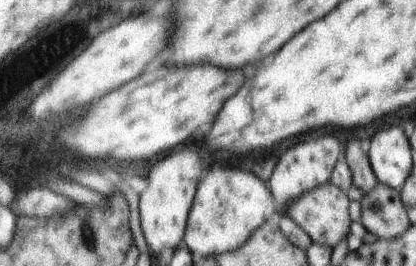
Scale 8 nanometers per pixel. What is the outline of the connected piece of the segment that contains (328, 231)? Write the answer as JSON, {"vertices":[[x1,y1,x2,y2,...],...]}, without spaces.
{"vertices":[[329,181,302,194,287,207,287,214,311,237,312,242,332,249,350,231,351,217,347,192]]}

